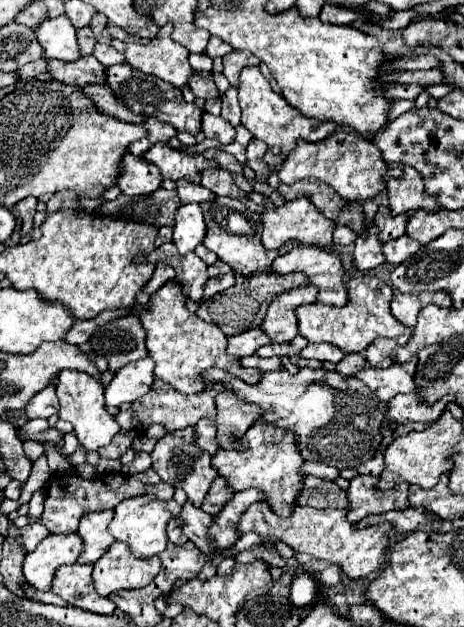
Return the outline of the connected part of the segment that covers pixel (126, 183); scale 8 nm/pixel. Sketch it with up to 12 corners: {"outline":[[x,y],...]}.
{"outline":[[126,154],[118,188],[144,196],[160,188],[160,170]]}

